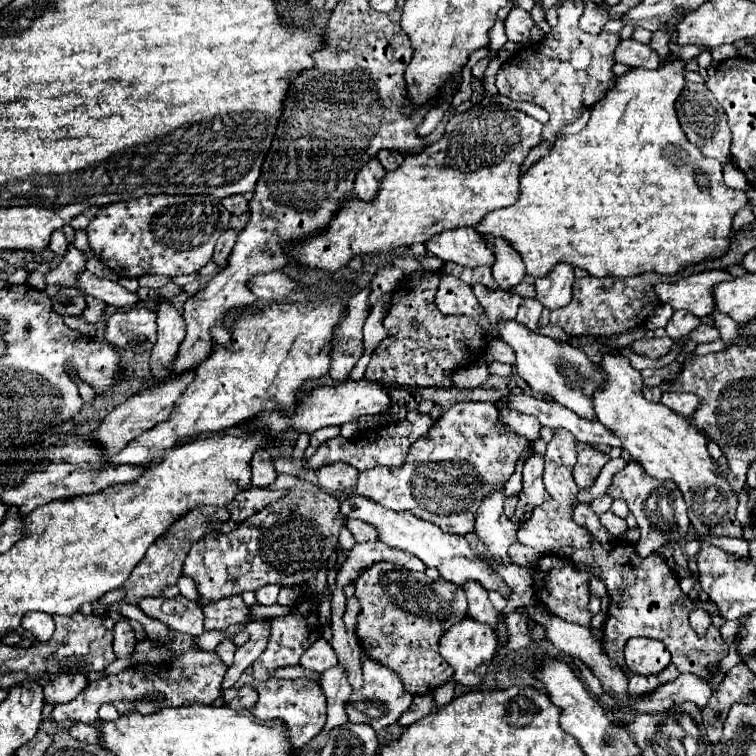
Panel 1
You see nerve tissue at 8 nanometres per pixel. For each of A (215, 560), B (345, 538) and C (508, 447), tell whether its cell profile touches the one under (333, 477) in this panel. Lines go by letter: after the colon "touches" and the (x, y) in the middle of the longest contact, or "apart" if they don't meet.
A: touches (328, 492)
B: apart
C: touches (357, 482)

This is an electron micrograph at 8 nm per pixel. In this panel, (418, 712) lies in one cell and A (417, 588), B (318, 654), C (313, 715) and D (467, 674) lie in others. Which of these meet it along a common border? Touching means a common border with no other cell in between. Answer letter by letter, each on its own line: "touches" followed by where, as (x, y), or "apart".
A: touches (422, 694)
B: apart
C: apart
D: apart

